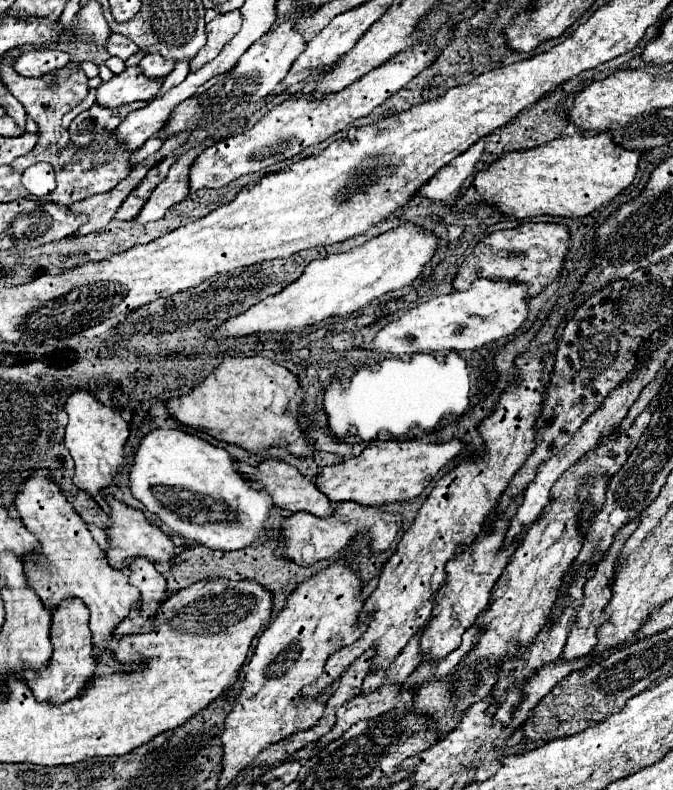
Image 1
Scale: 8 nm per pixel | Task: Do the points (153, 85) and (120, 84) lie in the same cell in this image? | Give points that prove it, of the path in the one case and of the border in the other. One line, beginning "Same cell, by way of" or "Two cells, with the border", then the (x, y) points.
Same cell, by way of (143, 94)

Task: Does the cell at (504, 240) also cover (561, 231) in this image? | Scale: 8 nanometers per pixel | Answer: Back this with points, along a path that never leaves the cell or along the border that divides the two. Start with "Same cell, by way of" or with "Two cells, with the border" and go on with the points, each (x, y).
Same cell, by way of (505, 243), (529, 242), (542, 242), (552, 239)

